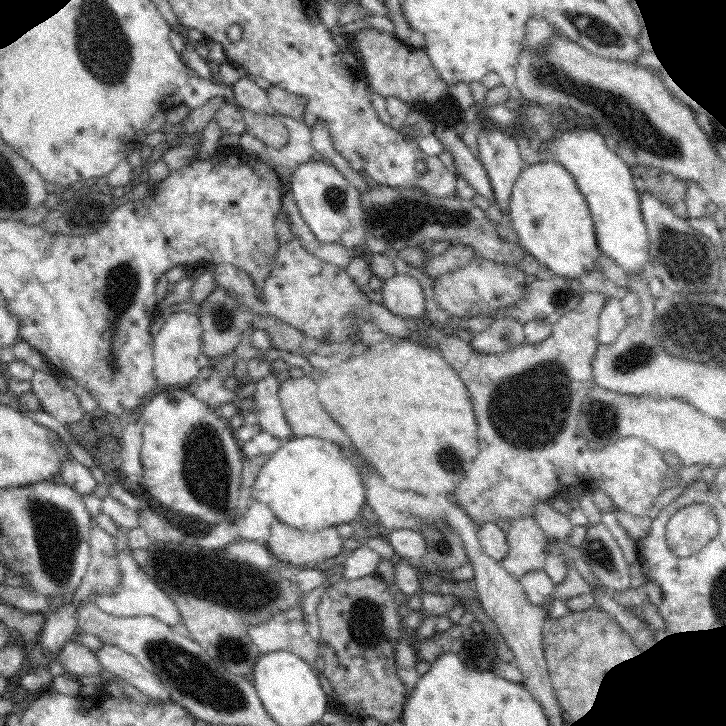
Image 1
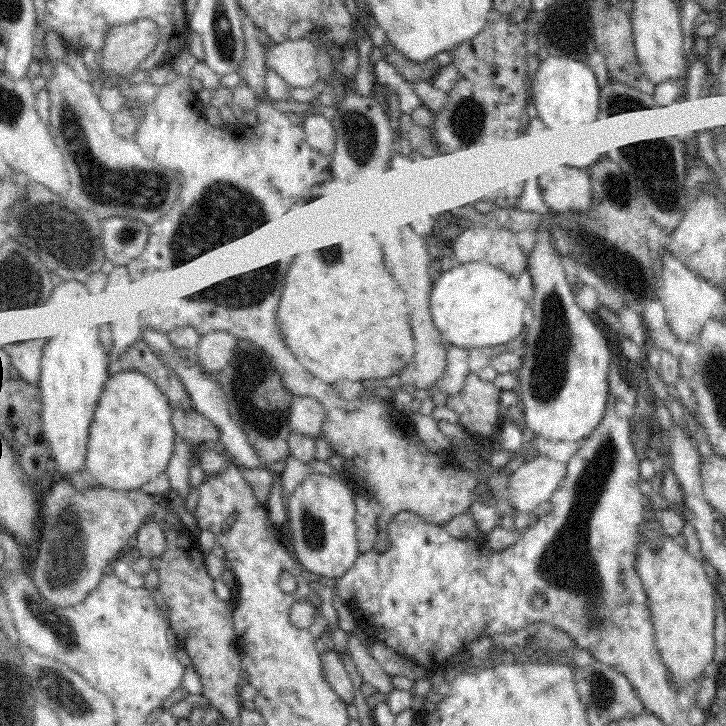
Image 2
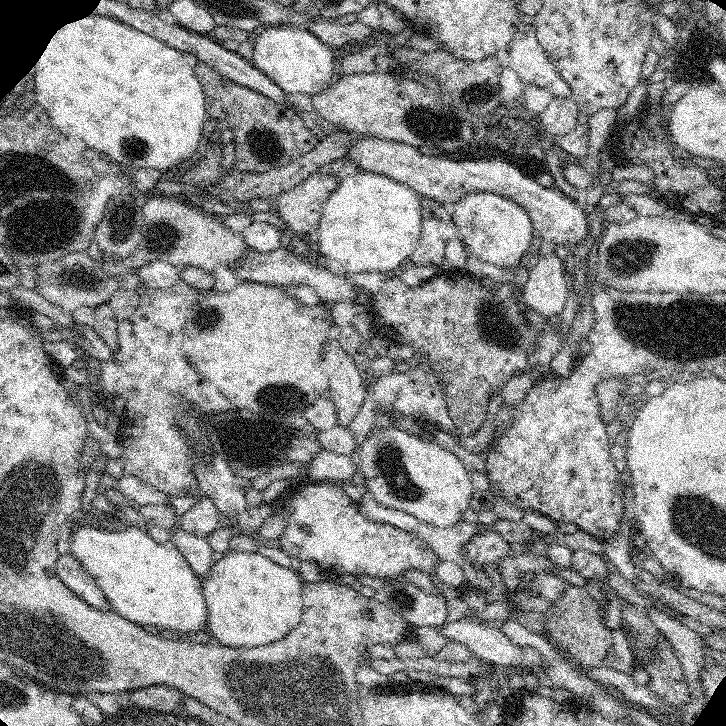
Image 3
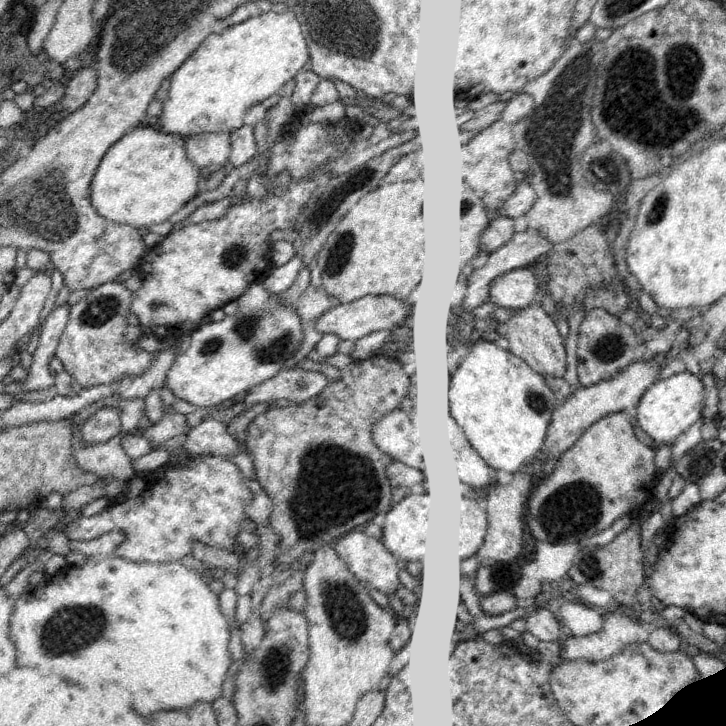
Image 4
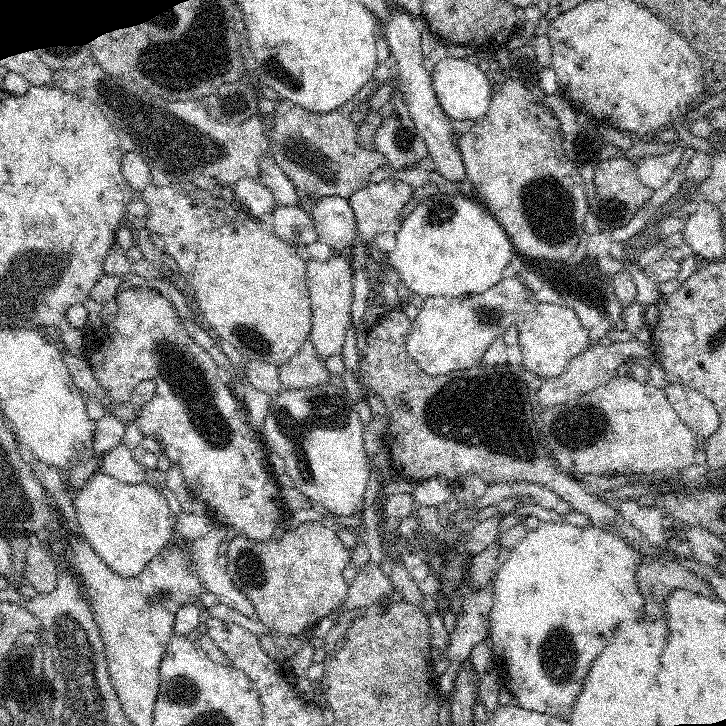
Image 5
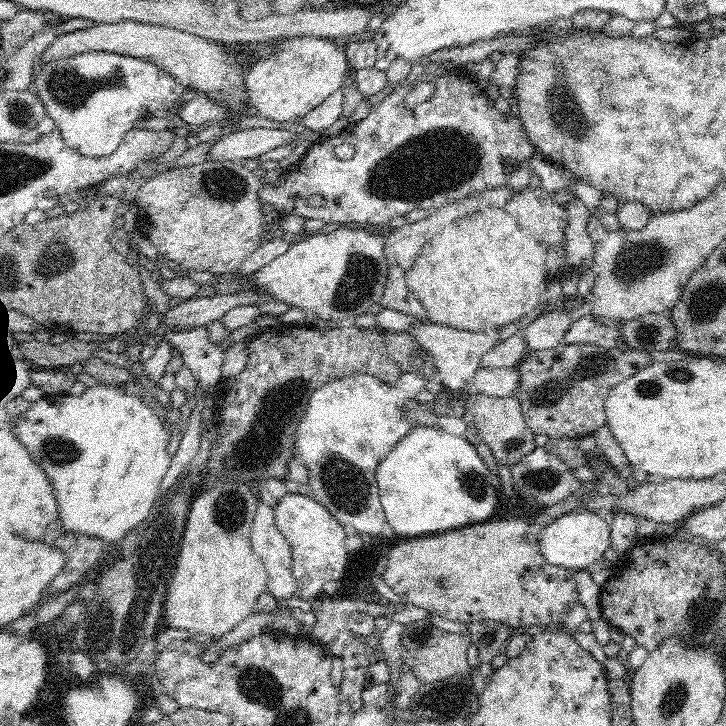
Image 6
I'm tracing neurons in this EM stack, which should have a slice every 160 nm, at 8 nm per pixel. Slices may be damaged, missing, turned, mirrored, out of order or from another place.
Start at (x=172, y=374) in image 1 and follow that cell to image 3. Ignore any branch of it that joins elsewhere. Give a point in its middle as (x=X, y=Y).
(x=544, y=291)

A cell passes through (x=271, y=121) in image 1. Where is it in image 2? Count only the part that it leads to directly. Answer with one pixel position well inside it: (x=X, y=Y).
(x=371, y=672)

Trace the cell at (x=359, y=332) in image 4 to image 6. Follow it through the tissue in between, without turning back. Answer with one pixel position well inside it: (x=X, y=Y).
(x=458, y=354)

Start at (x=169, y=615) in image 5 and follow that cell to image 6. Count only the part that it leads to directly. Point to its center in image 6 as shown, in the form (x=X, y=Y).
(x=193, y=62)

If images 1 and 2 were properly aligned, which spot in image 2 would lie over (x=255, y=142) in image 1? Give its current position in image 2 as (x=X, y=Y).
(x=370, y=636)

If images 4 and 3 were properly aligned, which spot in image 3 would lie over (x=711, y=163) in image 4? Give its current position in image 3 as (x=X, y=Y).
(x=82, y=119)

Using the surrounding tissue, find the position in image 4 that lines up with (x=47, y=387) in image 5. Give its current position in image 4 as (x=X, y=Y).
(x=259, y=61)

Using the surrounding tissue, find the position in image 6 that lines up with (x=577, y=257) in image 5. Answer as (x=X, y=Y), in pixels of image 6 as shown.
(x=391, y=590)

